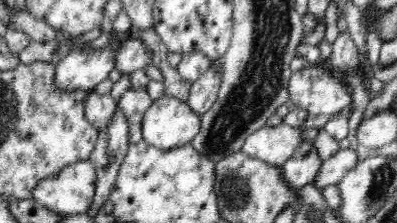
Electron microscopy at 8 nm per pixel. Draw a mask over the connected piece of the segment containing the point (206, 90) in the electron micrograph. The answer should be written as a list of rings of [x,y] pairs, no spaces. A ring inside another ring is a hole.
[[[212,66],[197,81],[190,86],[188,106],[199,116],[207,113],[216,102],[216,97],[221,85],[221,66],[216,72]]]

